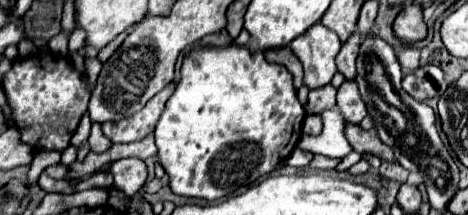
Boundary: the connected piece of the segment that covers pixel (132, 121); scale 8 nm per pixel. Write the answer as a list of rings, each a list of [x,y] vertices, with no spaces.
[[[168,84],[160,94],[156,94],[140,112],[136,112],[130,118],[124,118],[120,122],[106,122],[102,124],[102,132],[112,142],[134,142],[144,138],[146,134],[154,132],[156,122],[164,110],[166,100],[172,96],[174,84]]]

